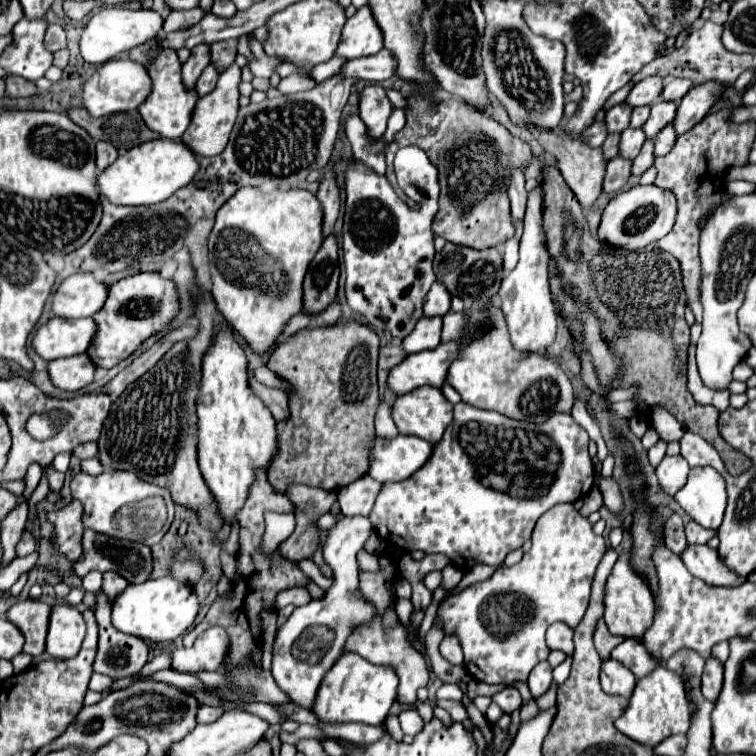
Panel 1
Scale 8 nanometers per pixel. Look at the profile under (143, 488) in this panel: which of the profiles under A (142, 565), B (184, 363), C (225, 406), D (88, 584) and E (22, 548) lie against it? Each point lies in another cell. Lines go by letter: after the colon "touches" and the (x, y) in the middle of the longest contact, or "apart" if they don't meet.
A: touches (101, 533)
B: touches (136, 475)
C: apart
D: apart
E: apart

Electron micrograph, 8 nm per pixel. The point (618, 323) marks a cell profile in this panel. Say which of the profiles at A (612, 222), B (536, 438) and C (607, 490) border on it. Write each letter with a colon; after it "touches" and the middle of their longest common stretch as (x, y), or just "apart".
A: touches (622, 246)
B: apart
C: apart

